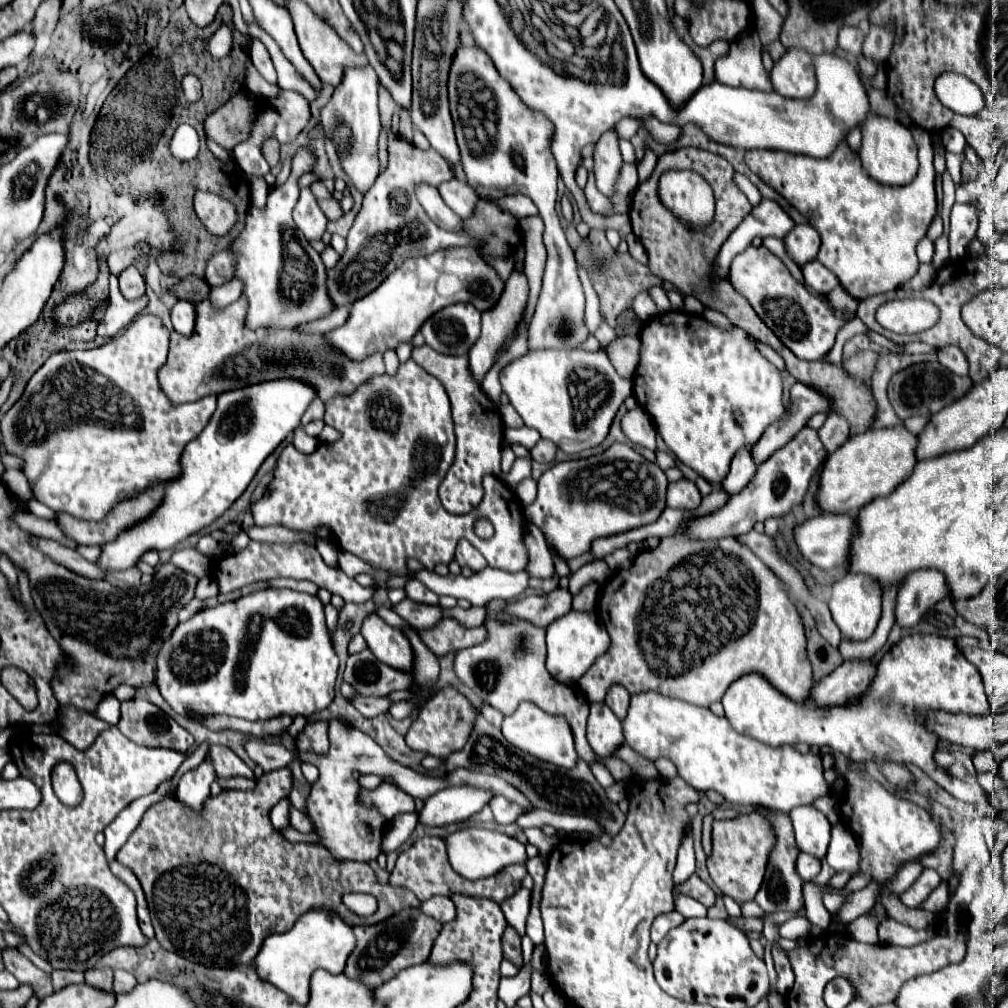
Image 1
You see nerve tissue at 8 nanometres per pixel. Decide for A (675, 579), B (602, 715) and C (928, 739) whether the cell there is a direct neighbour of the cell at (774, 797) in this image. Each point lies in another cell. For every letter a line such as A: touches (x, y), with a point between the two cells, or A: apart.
A: touches (671, 697)
B: touches (622, 731)
C: touches (754, 738)

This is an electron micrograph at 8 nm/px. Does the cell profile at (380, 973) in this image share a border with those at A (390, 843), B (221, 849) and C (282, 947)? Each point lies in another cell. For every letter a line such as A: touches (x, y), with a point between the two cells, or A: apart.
A: apart
B: touches (386, 918)
C: touches (351, 949)

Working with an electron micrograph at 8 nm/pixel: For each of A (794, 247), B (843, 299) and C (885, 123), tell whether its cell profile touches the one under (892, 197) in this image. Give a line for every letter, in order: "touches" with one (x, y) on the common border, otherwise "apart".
A: touches (819, 238)
B: touches (848, 293)
C: touches (894, 184)

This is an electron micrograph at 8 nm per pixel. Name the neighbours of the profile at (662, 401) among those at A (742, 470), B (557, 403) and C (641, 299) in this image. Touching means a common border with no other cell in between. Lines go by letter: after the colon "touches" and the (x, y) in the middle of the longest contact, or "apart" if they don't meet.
A: touches (730, 462)
B: touches (632, 386)
C: touches (651, 318)

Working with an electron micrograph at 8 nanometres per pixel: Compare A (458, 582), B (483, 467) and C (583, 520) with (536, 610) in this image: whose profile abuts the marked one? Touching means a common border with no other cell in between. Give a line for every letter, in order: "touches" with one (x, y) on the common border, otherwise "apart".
A: touches (517, 598)
B: apart
C: apart

